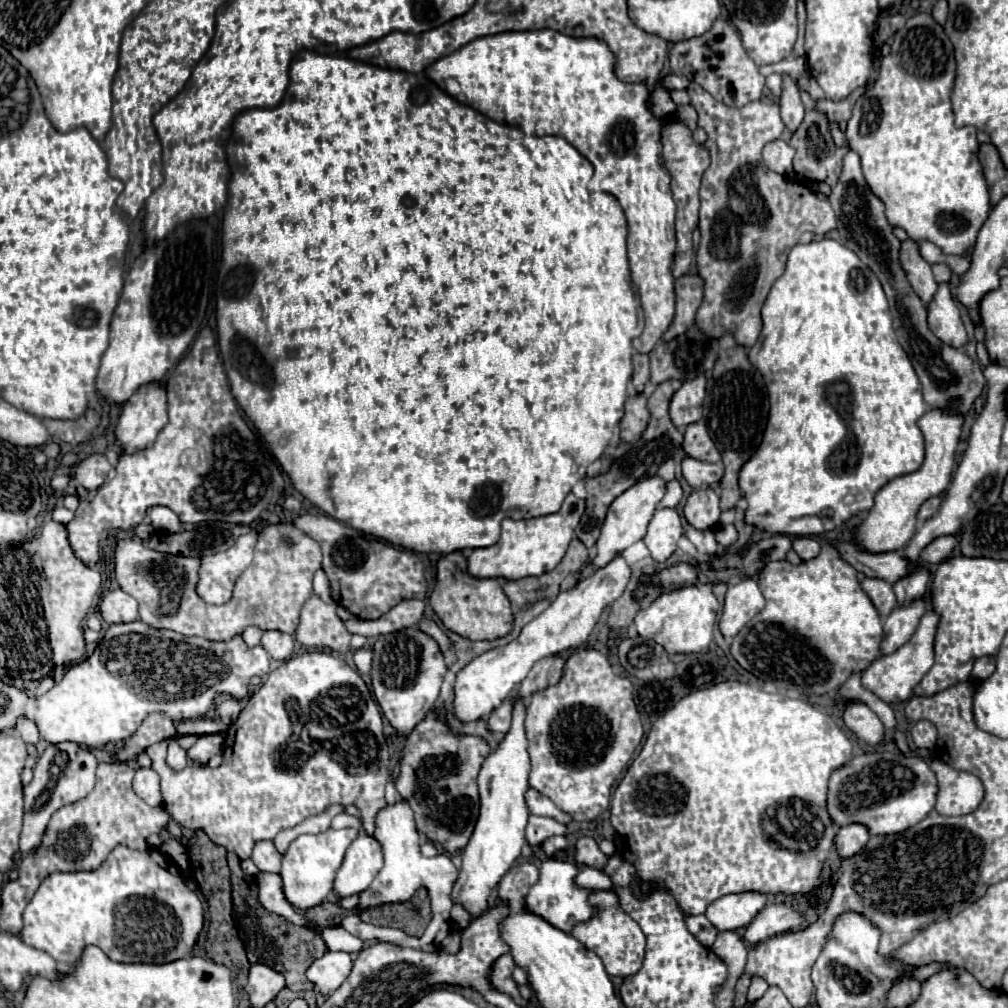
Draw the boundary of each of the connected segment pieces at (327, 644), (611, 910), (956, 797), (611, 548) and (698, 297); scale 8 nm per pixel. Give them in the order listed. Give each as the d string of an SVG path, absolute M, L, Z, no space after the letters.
M312 596L300 616L296 628L296 640L306 648L330 648L338 654L350 650L350 634L336 614L336 604L326 604L318 596Z
M606 890L594 892L590 896L590 902L594 902L598 906L598 914L590 922L578 924L572 932L574 938L600 956L600 960L604 962L606 972L610 976L620 976L620 978L634 976L642 968L644 952L646 952L646 938L644 938L640 926L626 912L622 912L622 908L618 904L618 896L614 892L606 892Z
M938 758L930 762L930 768L938 776L938 814L962 816L974 812L980 806L984 800L984 786L978 776L970 772L958 772Z
M650 476L650 478L640 478L632 488L628 488L626 492L622 492L608 508L608 516L604 520L602 526L602 534L596 542L596 558L594 558L594 568L600 568L602 564L608 564L614 556L618 556L620 552L624 552L624 548L628 548L630 544L642 540L646 536L648 524L656 512L658 502L664 498L666 494L666 480L660 476Z
M684 274L676 280L676 316L668 328L666 340L680 336L690 326L694 326L702 298L704 298L704 280L698 274Z

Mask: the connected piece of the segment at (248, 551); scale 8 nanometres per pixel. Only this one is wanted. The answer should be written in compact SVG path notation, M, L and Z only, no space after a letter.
M256 532L240 536L236 544L224 552L204 556L200 568L198 594L212 604L224 604L232 596L234 580L252 562L252 552L256 546Z

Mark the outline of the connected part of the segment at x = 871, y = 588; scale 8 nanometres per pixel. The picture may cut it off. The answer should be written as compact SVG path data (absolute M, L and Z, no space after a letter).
M864 578L862 580L862 588L870 596L872 604L876 606L876 610L880 612L882 618L886 618L898 606L896 594L892 590L892 584L888 584L886 580L880 580L880 578Z

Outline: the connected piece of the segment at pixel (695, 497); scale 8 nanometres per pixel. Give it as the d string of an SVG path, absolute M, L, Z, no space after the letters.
M712 488L694 490L684 506L686 520L696 530L712 530L720 522L720 498Z

